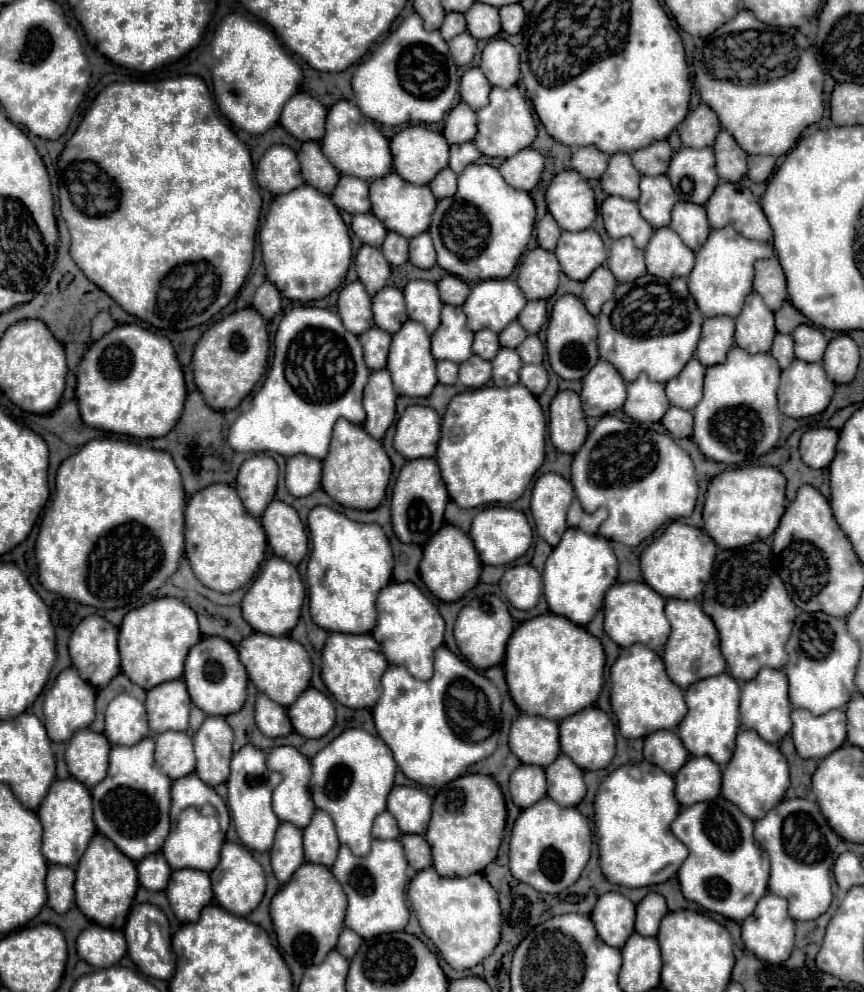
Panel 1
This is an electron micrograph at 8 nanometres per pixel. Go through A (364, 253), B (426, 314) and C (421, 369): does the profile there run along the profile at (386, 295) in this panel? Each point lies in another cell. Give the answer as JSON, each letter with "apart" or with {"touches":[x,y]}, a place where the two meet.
{"A":{"touches":[380,290]},"B":{"touches":[405,304]},"C":{"touches":[399,328]}}

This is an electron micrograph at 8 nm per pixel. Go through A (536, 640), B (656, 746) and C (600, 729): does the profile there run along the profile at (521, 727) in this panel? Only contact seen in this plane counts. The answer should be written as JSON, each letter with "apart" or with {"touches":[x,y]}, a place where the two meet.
{"A":{"touches":[539,716]},"B":"apart","C":{"touches":[559,736]}}

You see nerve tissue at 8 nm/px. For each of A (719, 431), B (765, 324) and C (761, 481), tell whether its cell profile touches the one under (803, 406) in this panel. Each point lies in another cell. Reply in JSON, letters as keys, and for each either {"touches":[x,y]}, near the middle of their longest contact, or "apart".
{"A":{"touches":[776,393]},"B":"apart","C":"apart"}

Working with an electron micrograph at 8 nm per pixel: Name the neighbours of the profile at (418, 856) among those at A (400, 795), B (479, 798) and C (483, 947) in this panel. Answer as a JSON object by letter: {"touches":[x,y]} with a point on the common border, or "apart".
{"A":{"touches":[413,833]},"B":{"touches":[430,848]},"C":{"touches":[422,869]}}

